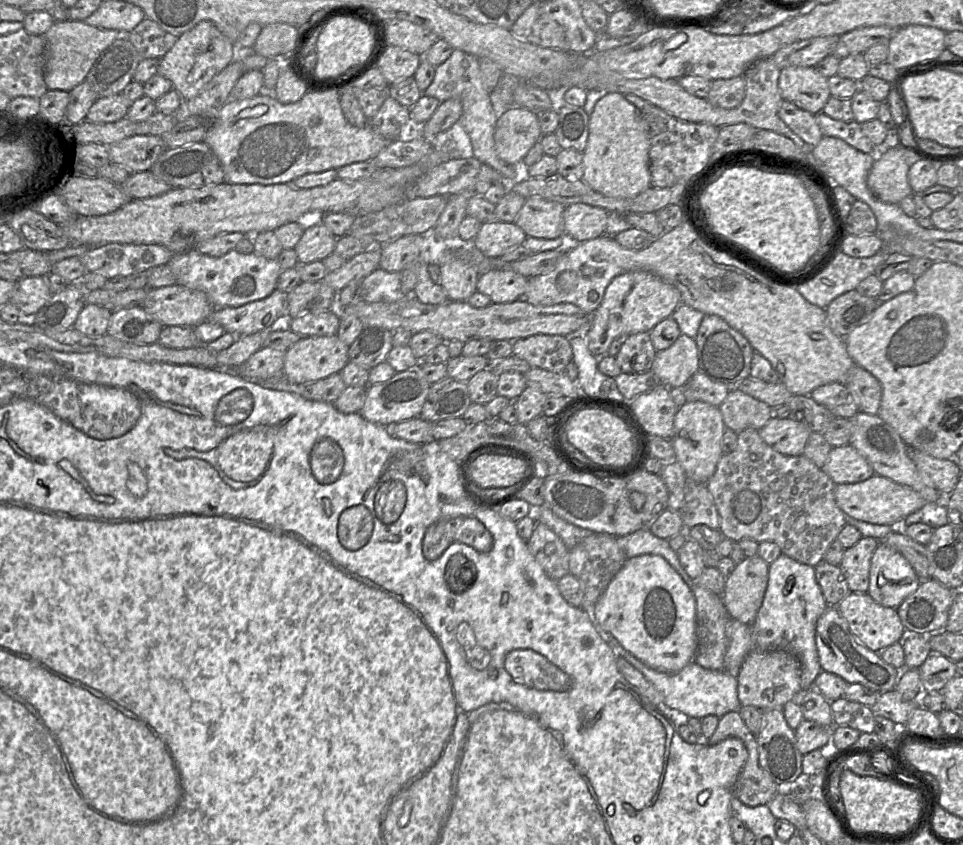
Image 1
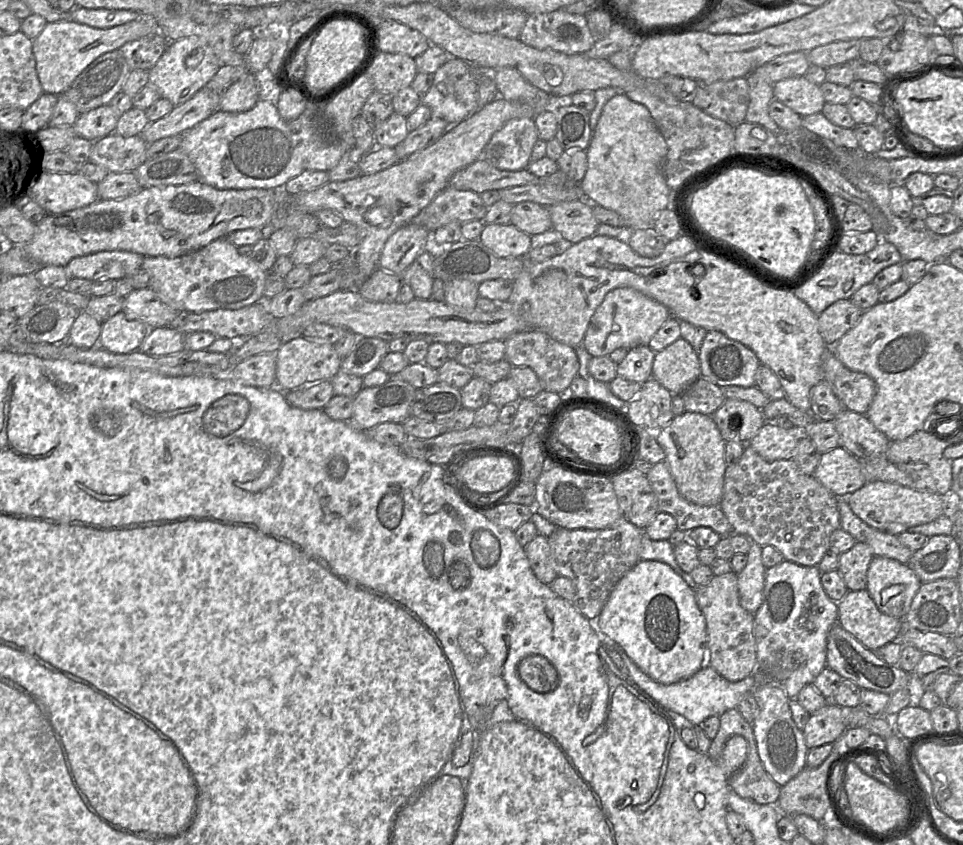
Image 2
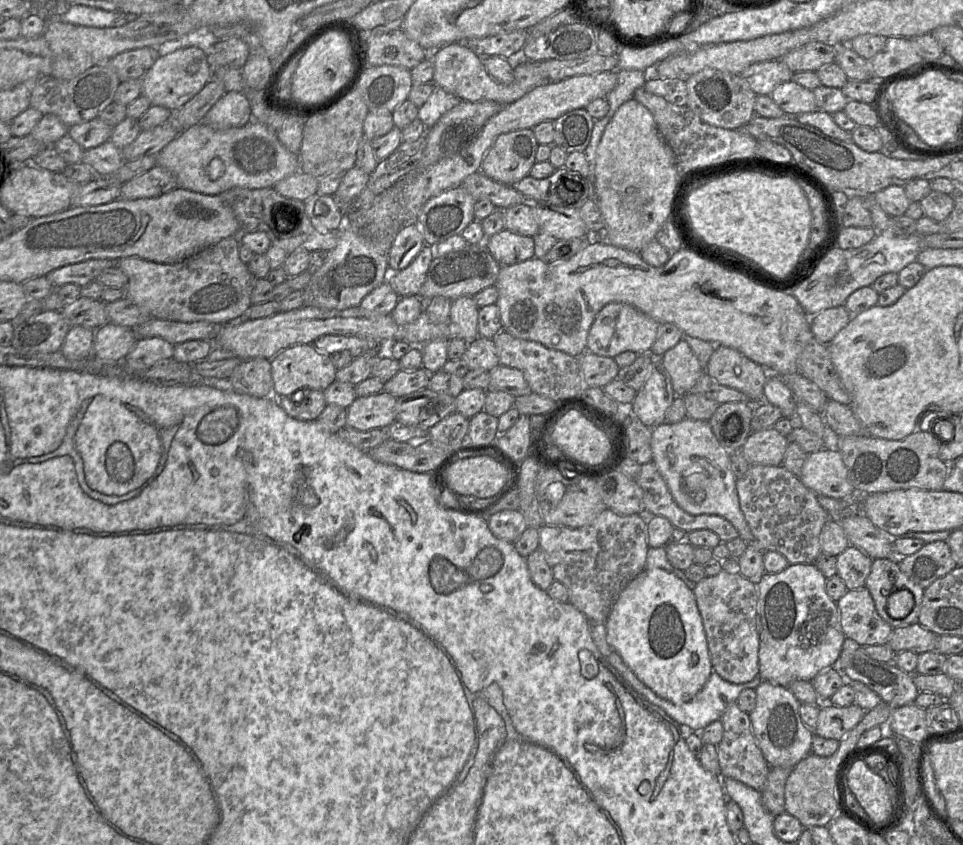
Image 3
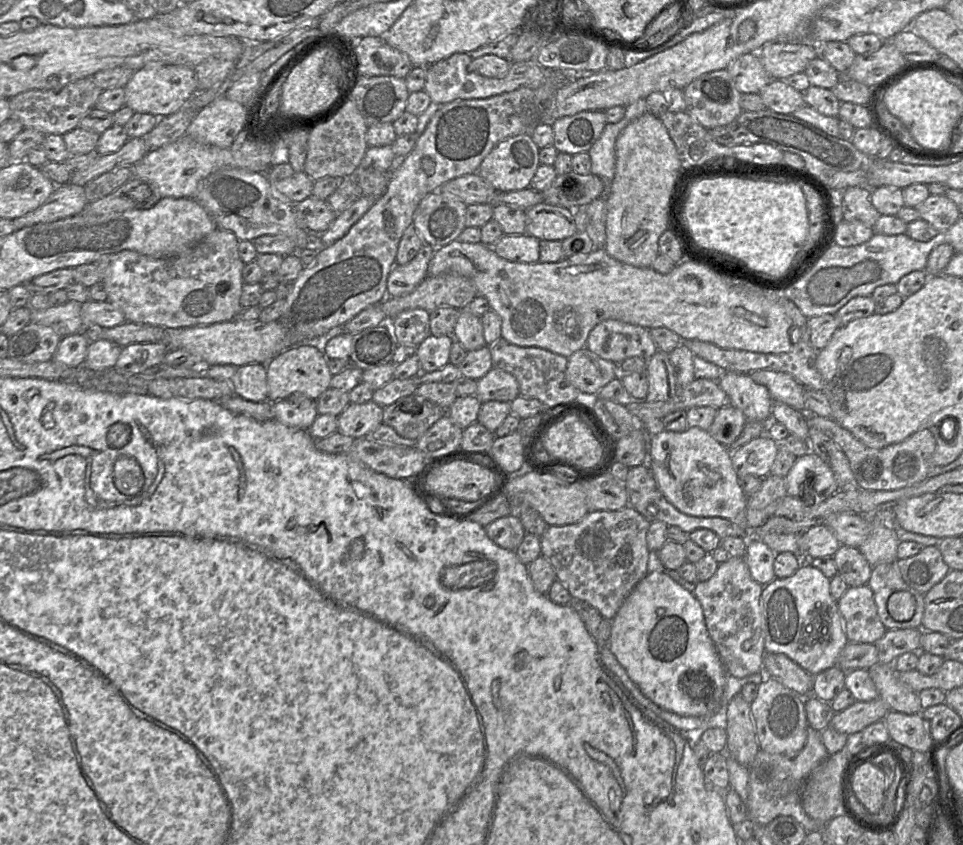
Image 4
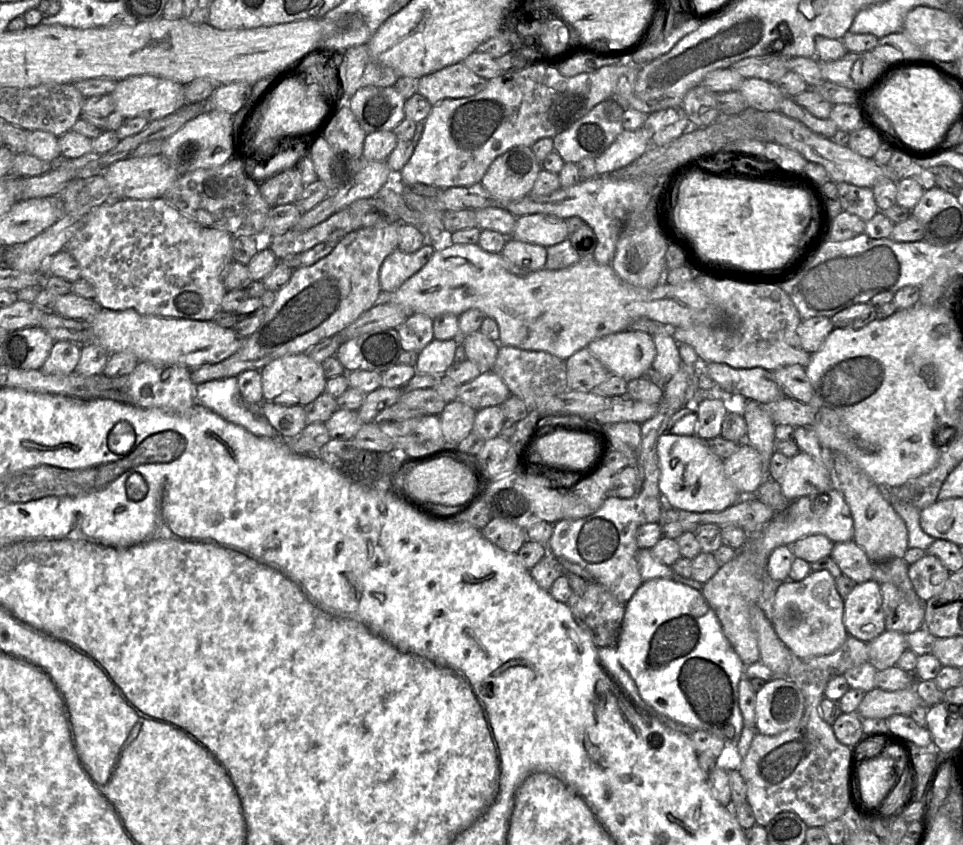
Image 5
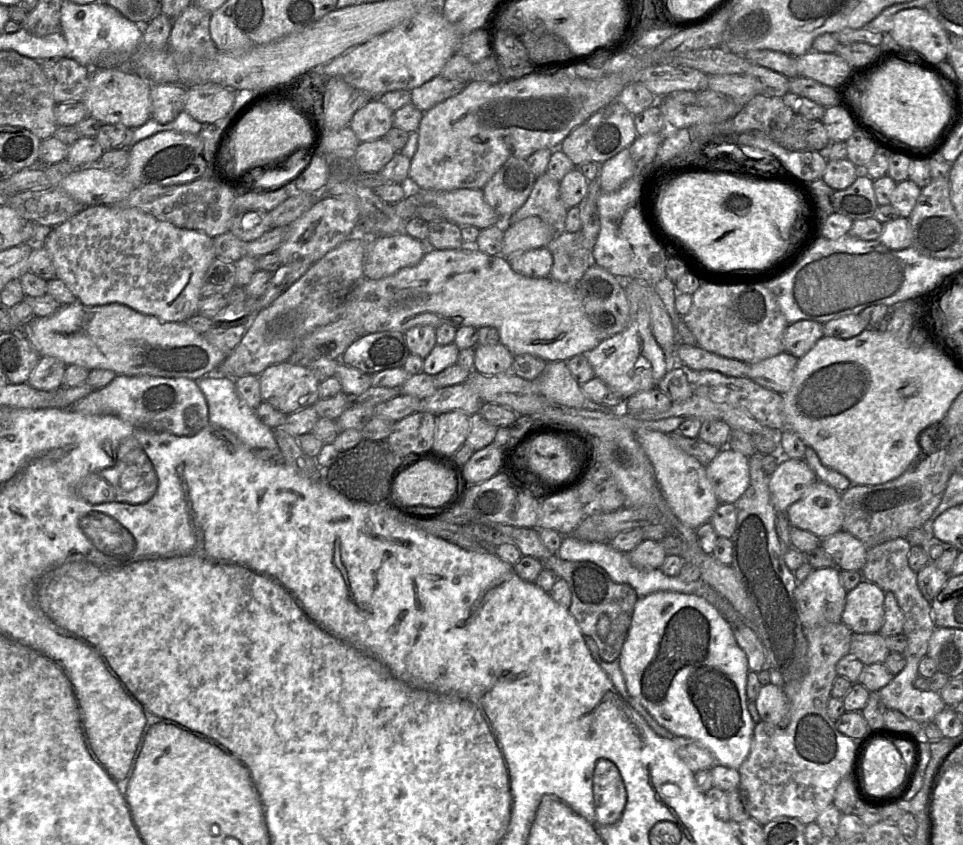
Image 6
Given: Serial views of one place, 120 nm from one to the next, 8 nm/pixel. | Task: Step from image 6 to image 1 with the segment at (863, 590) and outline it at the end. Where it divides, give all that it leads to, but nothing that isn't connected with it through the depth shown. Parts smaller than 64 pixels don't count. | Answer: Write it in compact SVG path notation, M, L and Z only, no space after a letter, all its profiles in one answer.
M850 592L836 607L851 633L871 651L881 652L904 639L905 627L897 610L878 604L867 592Z

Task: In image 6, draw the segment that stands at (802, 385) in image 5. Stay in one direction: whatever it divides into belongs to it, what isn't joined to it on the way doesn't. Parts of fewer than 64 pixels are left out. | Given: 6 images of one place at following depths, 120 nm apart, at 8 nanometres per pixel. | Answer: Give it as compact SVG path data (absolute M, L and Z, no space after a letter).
M784 351L761 362L749 364L749 379L782 395L792 385L798 360L794 355Z

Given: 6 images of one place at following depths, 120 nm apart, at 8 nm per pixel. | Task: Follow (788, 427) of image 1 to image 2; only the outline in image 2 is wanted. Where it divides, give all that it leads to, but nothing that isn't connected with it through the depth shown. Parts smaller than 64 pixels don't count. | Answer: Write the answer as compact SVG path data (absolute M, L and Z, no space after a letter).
M765 422L748 445L767 461L793 459L801 433Z

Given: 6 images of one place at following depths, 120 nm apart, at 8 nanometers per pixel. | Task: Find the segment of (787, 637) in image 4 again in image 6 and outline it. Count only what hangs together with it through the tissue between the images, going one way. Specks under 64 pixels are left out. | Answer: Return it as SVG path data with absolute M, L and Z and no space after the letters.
M838 568L813 569L794 591L804 629L841 622L846 594Z

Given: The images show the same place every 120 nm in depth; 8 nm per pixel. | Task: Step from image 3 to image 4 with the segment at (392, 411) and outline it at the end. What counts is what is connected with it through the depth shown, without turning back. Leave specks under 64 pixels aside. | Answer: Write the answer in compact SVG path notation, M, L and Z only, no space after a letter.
M374 401L350 403L337 416L337 432L352 438L364 437L383 423L383 407Z

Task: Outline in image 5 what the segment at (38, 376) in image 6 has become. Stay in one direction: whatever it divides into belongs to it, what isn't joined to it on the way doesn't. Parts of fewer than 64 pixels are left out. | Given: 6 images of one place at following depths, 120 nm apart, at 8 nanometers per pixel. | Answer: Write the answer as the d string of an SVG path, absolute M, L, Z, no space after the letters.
M57 341L41 370L47 374L69 374L76 371L81 344L72 341Z

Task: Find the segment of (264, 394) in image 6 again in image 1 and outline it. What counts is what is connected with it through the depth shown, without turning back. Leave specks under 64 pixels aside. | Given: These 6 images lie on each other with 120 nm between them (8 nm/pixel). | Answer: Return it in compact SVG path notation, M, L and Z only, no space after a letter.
M337 334L303 337L285 351L282 375L294 389L338 373L349 361L349 347Z

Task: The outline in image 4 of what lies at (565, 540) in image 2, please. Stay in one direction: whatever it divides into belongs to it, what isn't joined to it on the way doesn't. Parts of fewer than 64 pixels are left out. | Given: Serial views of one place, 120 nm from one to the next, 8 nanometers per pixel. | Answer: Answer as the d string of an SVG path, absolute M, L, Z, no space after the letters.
M630 505L615 511L590 511L574 524L548 526L541 539L541 555L552 565L556 579L562 582L573 598L587 602L608 620L612 620L621 605L648 574L649 548L647 532L650 521Z

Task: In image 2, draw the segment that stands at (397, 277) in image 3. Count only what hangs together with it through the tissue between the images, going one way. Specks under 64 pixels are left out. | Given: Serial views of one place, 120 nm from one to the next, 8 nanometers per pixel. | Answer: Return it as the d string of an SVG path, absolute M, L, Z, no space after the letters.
M424 250L401 275L403 282L411 286L419 299L432 298L433 257Z

